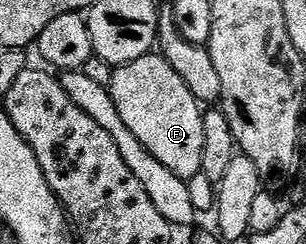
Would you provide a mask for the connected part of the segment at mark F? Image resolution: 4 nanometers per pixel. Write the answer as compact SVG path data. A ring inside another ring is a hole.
M152 53L114 68L109 90L130 132L166 169L171 169L183 180L202 172L204 112L199 100L189 93L189 85L181 81L177 69L173 69L162 54Z

